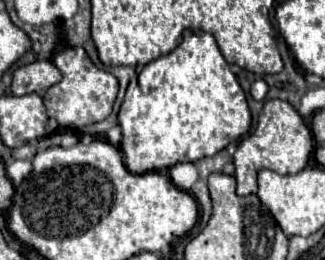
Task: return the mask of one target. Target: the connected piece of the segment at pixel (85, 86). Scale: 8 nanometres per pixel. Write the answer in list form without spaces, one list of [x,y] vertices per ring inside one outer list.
[[[65,48],[65,50],[57,52],[53,56],[53,64],[63,74],[63,80],[59,84],[51,86],[43,96],[49,118],[57,120],[59,126],[63,126],[63,128],[79,130],[83,126],[101,122],[111,114],[113,102],[115,102],[117,90],[119,90],[117,78],[113,74],[97,68],[89,60],[85,50],[81,50],[81,48]]]

